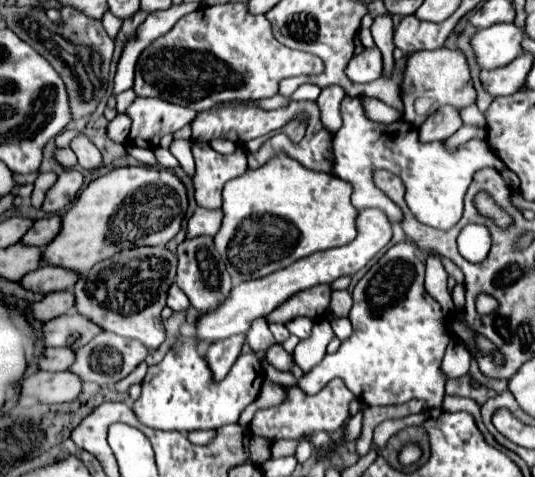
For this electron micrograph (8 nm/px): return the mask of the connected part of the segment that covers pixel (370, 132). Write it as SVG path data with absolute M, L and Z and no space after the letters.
M345 96L341 104L341 116L343 116L343 128L333 138L333 152L335 152L335 168L333 174L339 176L341 180L349 182L353 186L351 194L351 204L357 210L365 208L379 208L387 214L389 220L399 222L401 220L401 210L397 204L393 204L375 184L373 184L373 170L385 168L397 176L401 176L405 184L405 202L413 216L427 226L439 228L439 230L449 230L455 226L461 218L463 212L463 198L465 190L471 184L471 176L489 166L495 170L503 170L505 164L491 152L485 140L469 140L463 144L457 152L447 152L443 142L429 142L423 144L419 140L419 134L415 126L407 122L397 122L389 126L385 132L379 132L379 126L371 122L363 114L363 106L359 98Z

